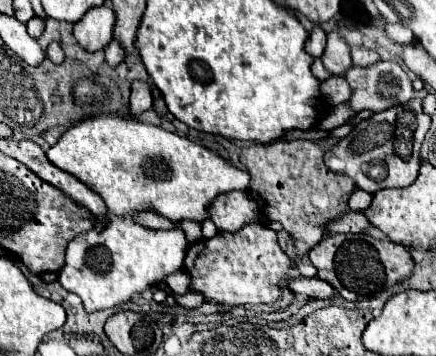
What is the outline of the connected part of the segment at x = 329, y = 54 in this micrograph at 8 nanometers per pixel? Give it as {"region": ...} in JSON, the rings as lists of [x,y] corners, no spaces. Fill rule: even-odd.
{"region":[[[337,31],[327,35],[327,49],[325,49],[321,61],[323,61],[325,69],[331,73],[331,77],[341,77],[351,67],[349,47]]]}

